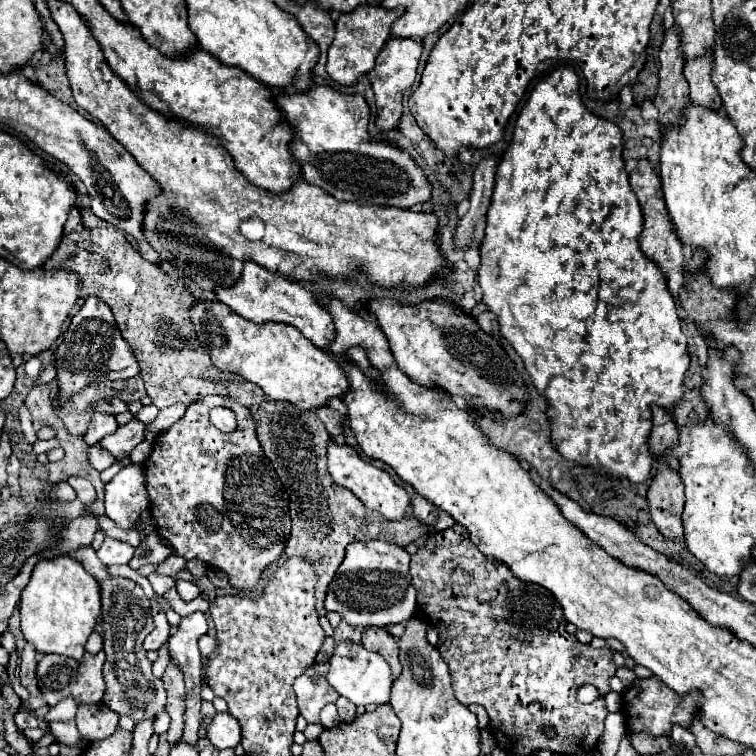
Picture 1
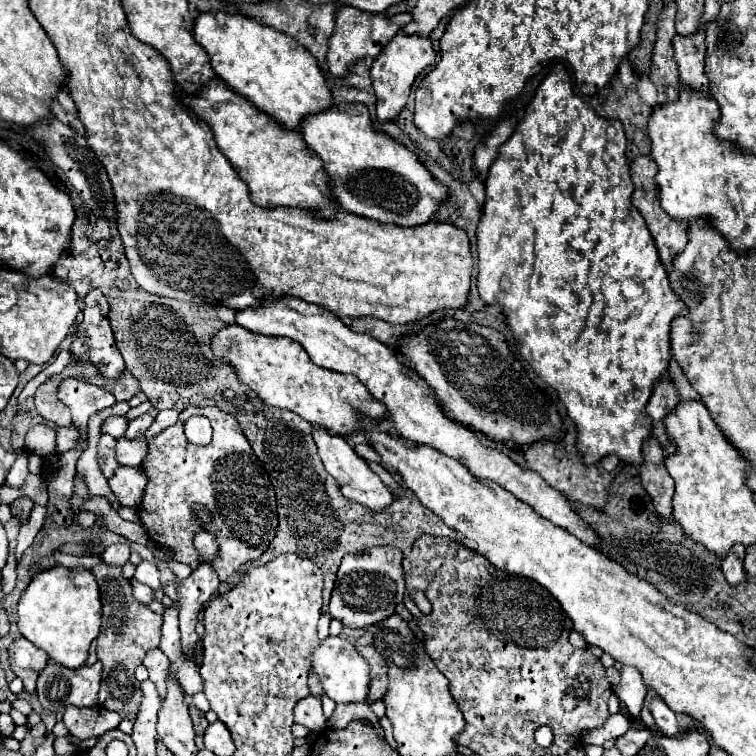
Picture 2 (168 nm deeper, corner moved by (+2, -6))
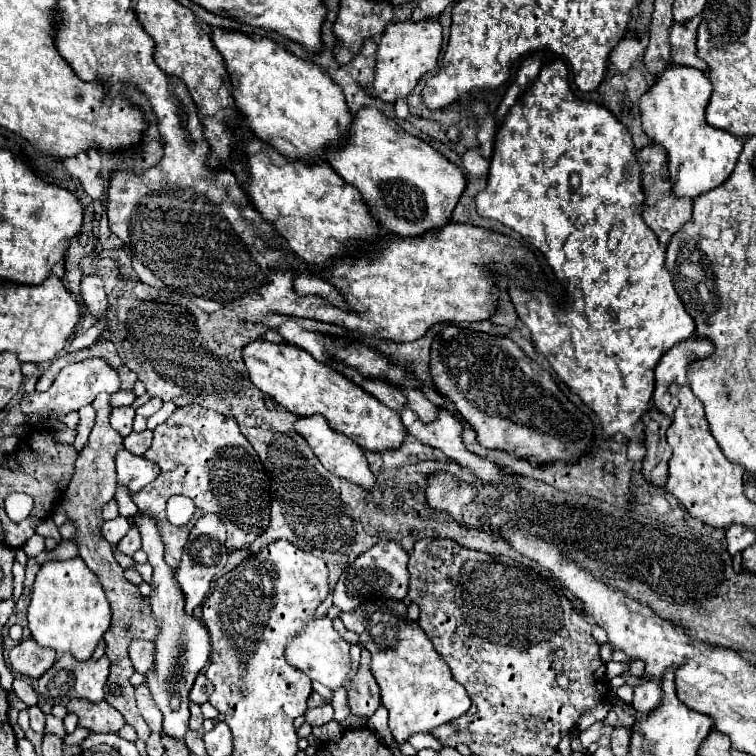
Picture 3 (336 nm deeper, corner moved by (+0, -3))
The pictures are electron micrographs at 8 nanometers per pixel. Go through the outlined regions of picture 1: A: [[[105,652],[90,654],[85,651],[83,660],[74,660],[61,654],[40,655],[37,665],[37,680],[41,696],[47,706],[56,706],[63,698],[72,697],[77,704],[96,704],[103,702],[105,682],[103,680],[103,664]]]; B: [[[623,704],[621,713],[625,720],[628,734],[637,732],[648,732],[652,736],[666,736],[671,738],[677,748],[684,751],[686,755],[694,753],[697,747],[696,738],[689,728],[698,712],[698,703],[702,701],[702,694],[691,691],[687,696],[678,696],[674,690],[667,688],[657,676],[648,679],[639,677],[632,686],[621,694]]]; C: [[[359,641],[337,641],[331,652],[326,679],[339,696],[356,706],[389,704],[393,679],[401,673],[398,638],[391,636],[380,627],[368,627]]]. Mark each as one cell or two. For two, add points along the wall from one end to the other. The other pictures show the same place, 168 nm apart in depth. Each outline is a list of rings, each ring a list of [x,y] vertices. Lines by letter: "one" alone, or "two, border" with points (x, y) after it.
A: one
B: two, border (688, 729), (679, 723), (675, 723), (669, 729), (669, 736)
C: two, border (359, 640), (368, 650), (377, 653), (388, 664), (393, 678)

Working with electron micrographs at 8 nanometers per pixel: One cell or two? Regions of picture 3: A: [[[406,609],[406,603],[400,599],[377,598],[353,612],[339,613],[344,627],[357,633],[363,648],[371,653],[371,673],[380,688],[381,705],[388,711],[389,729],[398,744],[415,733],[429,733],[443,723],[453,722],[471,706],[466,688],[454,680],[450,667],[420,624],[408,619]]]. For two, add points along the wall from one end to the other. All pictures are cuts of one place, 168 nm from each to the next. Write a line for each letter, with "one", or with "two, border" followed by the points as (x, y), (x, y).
A: one

